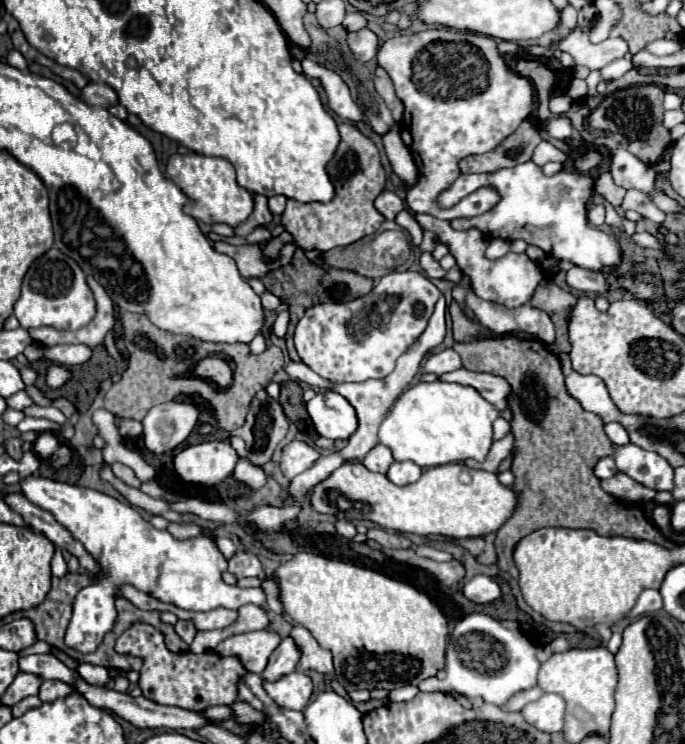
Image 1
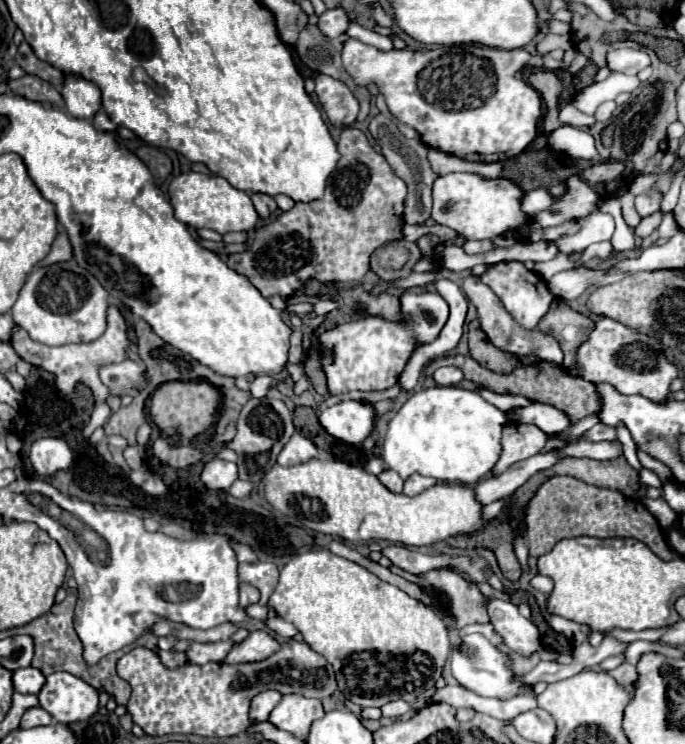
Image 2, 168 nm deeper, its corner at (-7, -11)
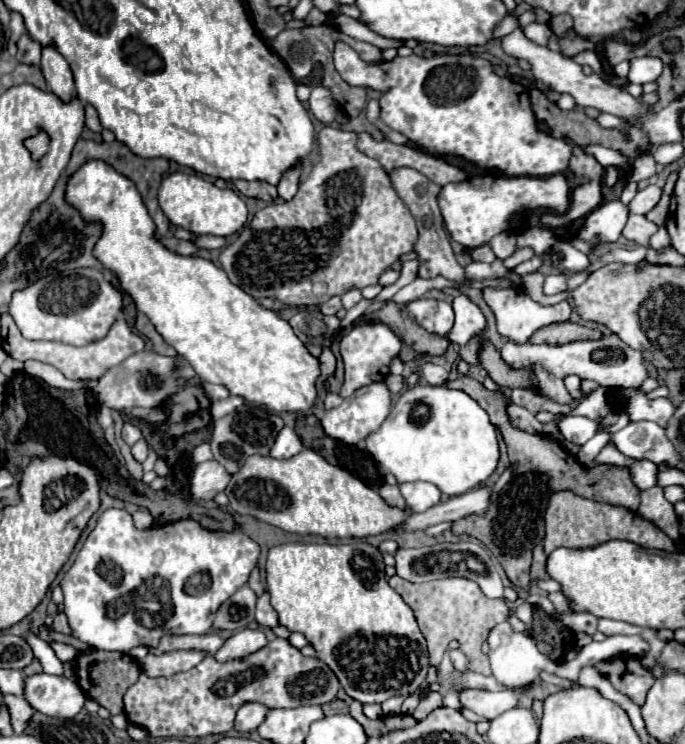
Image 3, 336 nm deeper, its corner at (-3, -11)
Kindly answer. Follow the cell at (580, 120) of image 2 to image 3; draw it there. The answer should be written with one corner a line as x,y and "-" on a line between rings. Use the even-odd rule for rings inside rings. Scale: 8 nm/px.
601,113
595,121
605,129
623,129
625,127
625,123
621,119
617,119
615,115
609,115
609,113

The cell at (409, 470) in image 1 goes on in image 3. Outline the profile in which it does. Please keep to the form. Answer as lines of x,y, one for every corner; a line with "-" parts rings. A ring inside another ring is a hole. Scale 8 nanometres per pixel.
427,481
399,483
399,491
413,513
423,513
441,501
441,491

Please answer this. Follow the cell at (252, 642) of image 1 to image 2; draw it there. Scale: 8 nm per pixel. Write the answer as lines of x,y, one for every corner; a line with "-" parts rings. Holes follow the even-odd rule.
251,631
251,635
245,641
237,643
237,647
233,647
229,651
229,655
225,657
225,663
229,663
229,665
257,663
257,661
263,661
263,659
271,657
273,653
277,653
279,647
281,645
265,631

